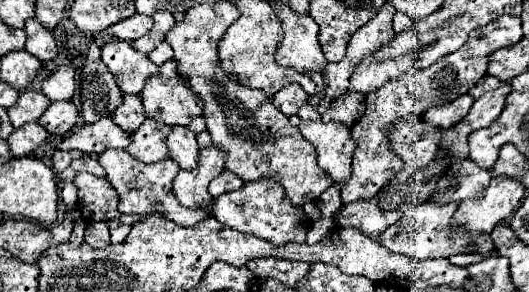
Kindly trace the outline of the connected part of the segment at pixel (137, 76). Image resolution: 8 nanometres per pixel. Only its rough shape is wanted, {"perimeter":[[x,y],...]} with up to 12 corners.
{"perimeter":[[127,42],[101,48],[101,60],[125,94],[157,74],[147,54]]}

